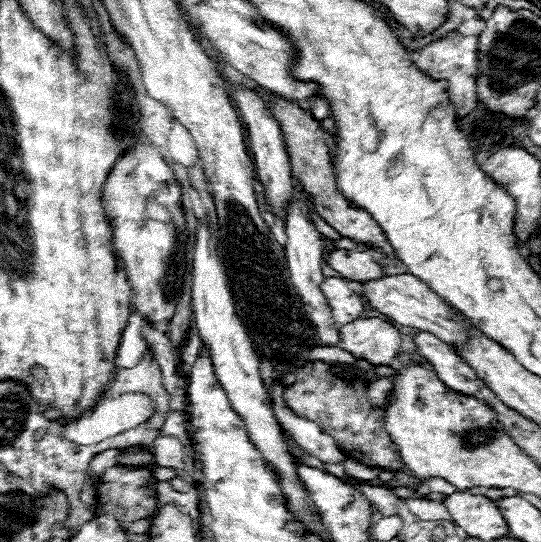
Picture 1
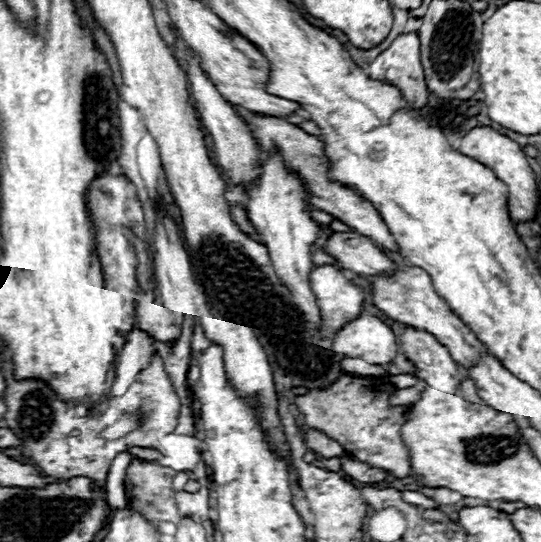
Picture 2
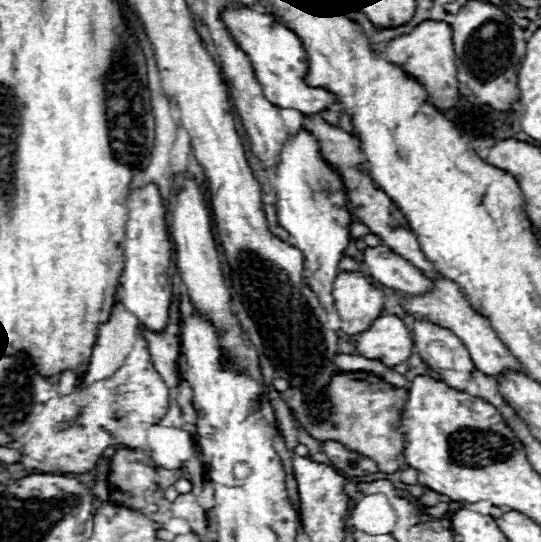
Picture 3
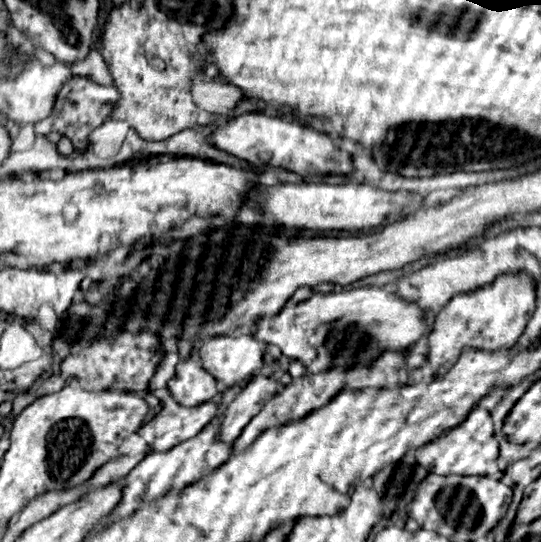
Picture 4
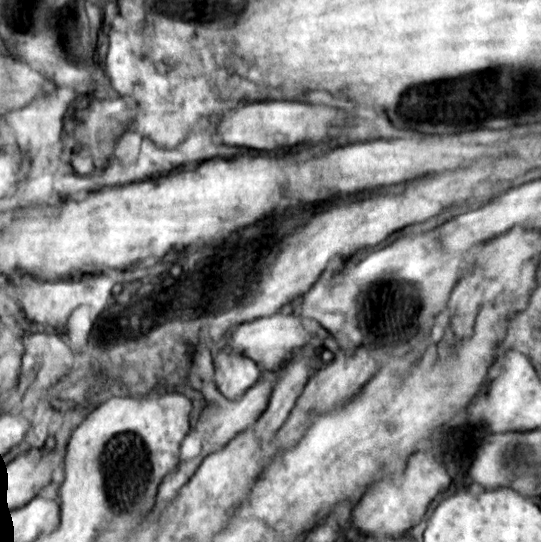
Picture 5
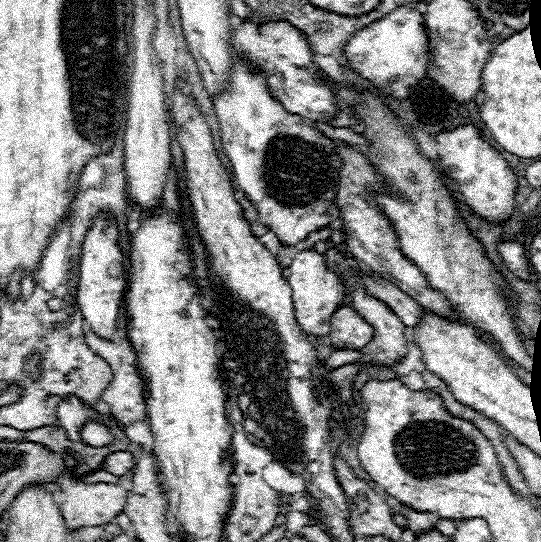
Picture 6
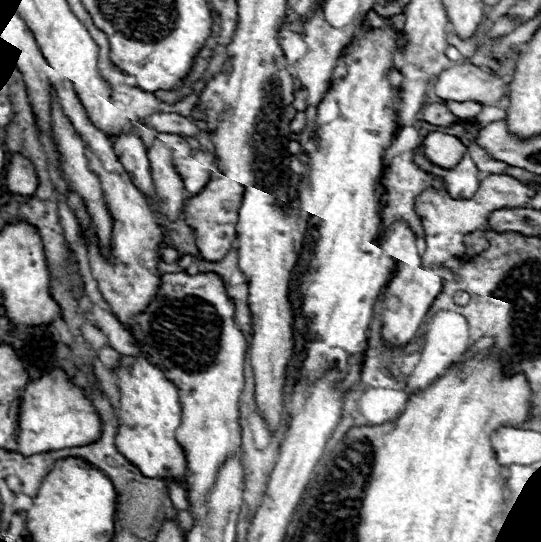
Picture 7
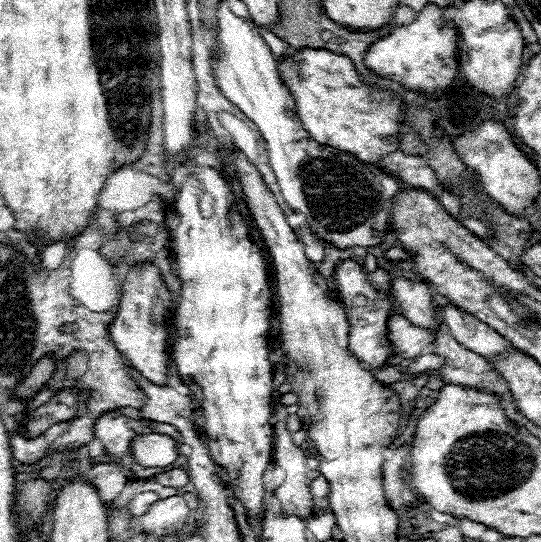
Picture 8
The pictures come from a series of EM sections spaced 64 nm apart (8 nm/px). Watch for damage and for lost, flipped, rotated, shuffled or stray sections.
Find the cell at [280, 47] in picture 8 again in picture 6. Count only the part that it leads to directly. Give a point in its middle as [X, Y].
[239, 7]

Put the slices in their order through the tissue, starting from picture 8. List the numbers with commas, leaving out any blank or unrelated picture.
8, 7, 6, 5, 4, 3, 2, 1

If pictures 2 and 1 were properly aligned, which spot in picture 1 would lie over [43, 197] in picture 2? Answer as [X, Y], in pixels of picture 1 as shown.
[63, 199]

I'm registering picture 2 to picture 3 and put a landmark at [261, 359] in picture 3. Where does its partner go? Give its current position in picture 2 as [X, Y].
[273, 369]

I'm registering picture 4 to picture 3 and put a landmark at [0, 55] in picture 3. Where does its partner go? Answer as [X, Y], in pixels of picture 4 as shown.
[515, 32]

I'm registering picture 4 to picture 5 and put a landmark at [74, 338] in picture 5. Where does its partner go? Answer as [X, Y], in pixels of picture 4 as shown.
[38, 330]

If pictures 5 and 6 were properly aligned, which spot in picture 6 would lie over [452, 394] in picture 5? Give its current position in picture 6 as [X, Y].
[385, 115]

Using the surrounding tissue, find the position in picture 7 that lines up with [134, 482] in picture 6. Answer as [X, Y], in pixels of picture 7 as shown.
[430, 90]

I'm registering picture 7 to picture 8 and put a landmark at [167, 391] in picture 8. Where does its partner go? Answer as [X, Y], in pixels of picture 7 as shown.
[398, 200]

